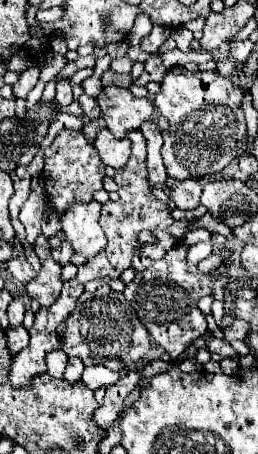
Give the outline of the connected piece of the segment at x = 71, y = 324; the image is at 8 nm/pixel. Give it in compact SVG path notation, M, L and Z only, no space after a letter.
M108 284L96 292L84 292L74 312L66 320L66 330L62 338L62 350L68 356L78 356L86 366L102 364L110 370L134 368L142 356L150 350L150 336L144 324L138 320L128 300L122 292L114 292Z

